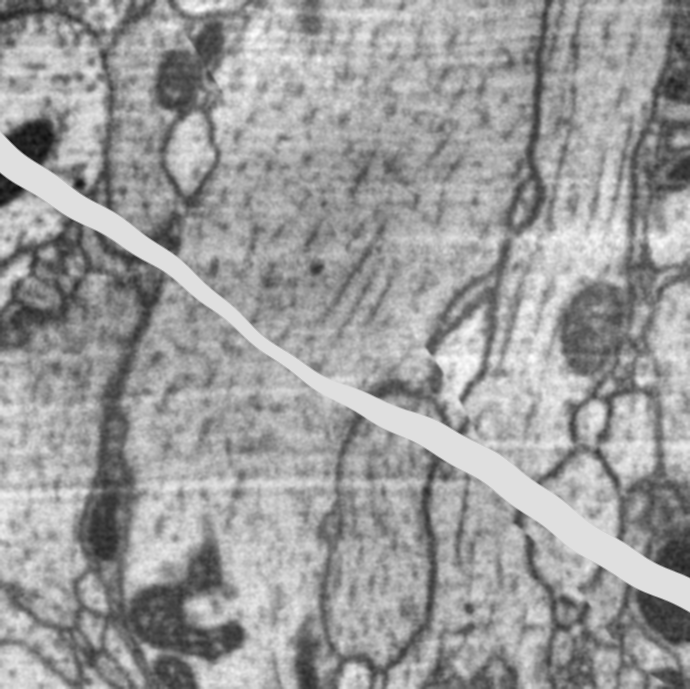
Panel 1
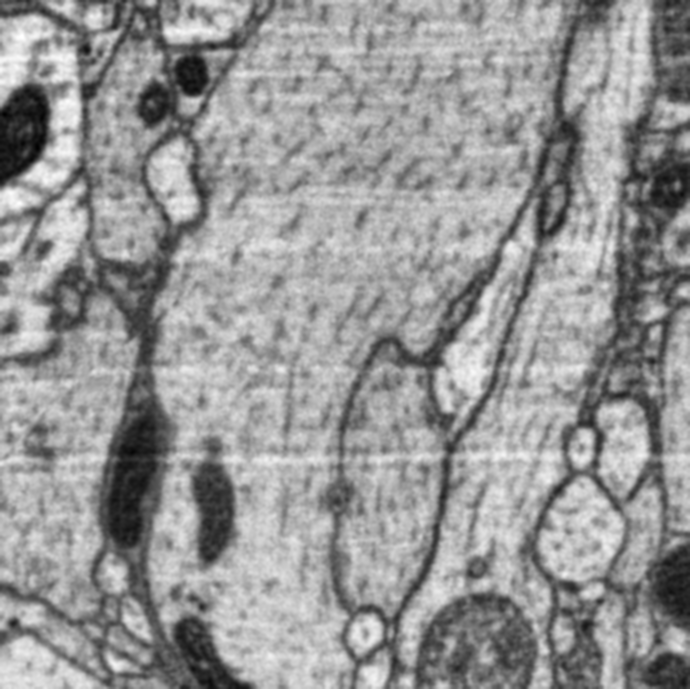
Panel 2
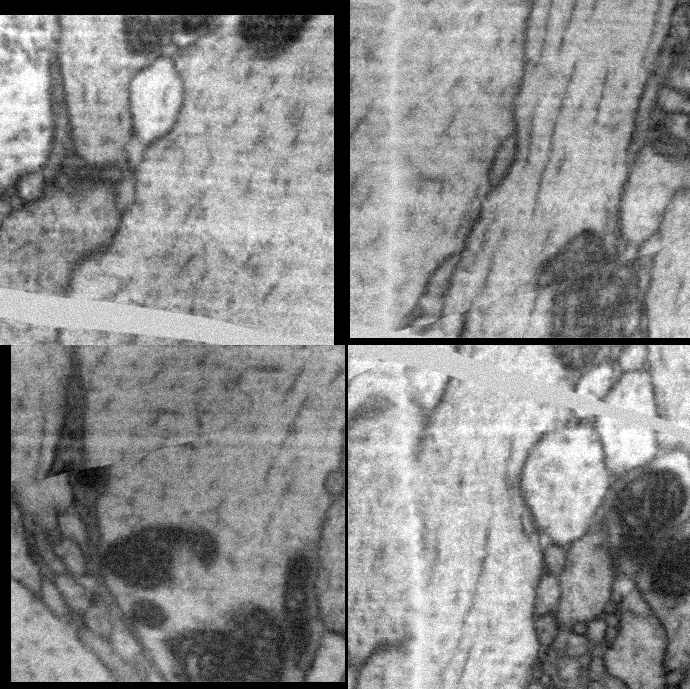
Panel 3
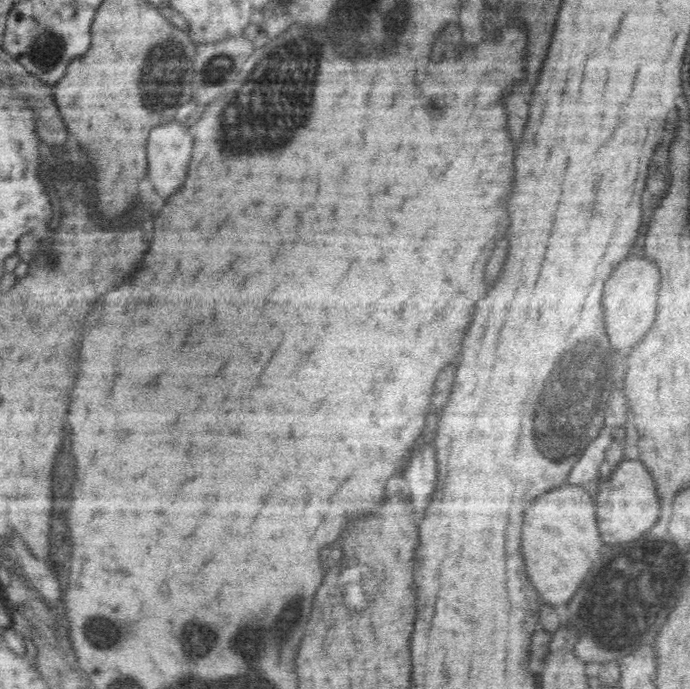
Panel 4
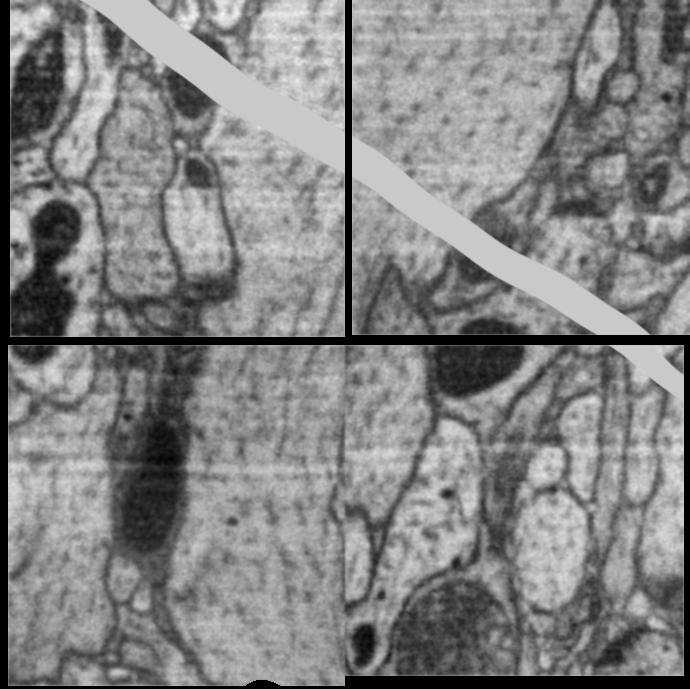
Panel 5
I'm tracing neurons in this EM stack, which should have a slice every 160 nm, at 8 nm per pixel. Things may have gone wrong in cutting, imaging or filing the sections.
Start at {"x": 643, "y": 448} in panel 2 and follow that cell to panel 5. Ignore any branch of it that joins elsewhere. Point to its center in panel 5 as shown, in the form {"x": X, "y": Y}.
{"x": 579, "y": 422}

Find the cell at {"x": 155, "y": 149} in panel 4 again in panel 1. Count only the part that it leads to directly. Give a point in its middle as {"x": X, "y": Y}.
{"x": 189, "y": 155}

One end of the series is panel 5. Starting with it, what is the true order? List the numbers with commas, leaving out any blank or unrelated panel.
5, 2, 1, 3, 4

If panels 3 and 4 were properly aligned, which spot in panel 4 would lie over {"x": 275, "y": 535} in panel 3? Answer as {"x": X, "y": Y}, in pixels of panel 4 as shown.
{"x": 263, "y": 603}

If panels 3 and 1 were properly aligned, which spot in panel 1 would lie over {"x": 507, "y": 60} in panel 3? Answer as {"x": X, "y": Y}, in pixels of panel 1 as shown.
{"x": 513, "y": 109}

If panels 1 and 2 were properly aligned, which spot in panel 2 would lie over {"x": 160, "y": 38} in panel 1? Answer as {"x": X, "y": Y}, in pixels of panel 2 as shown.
{"x": 140, "y": 48}

